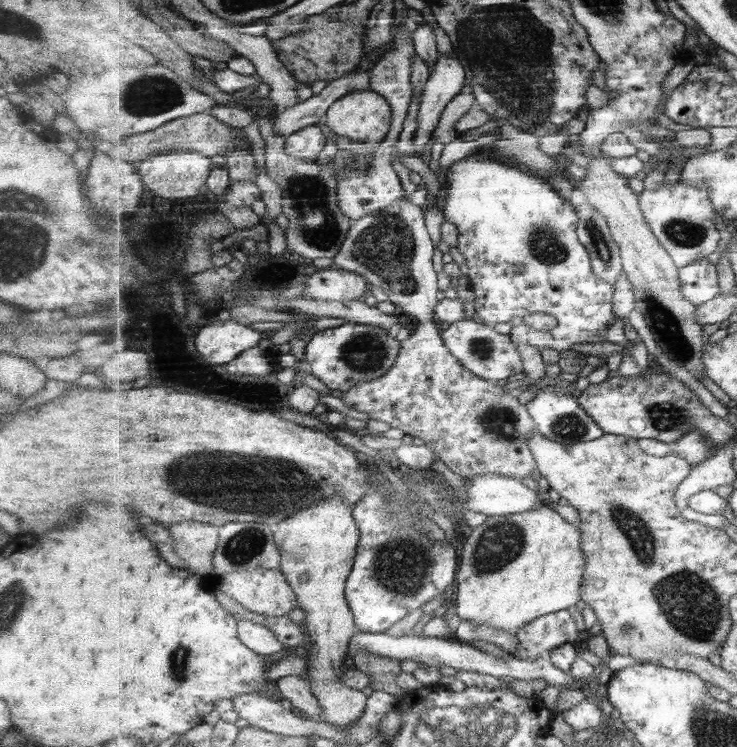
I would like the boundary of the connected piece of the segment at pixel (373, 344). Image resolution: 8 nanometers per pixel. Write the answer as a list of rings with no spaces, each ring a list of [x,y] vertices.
[[[345,322],[339,327],[315,331],[307,340],[304,358],[314,377],[322,381],[329,390],[338,390],[345,394],[361,382],[382,378],[395,365],[399,351],[401,341],[393,338],[387,328]]]

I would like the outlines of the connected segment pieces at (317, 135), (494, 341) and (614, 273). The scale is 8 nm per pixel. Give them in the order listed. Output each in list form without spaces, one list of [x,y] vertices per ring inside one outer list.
[[[318,125],[307,126],[287,136],[286,151],[303,163],[314,163],[327,144],[325,134]]]
[[[463,319],[450,324],[449,328],[442,332],[442,336],[451,354],[454,354],[463,366],[480,378],[495,382],[523,373],[523,356],[508,329],[488,325],[484,321]]]
[[[588,201],[577,206],[579,240],[589,249],[596,276],[617,284],[624,270],[619,244],[613,240],[607,218]]]

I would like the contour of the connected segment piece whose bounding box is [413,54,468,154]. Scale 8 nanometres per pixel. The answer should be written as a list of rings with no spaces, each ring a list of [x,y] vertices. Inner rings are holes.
[[[440,54],[437,65],[420,94],[413,154],[421,152],[429,142],[433,142],[443,110],[463,91],[467,82],[465,65],[459,62],[459,58]]]

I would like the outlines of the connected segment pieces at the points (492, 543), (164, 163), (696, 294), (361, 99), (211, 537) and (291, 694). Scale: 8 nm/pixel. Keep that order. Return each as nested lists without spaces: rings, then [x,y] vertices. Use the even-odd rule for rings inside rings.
[[[549,503],[521,514],[487,518],[483,524],[474,528],[462,546],[453,598],[457,604],[457,616],[462,621],[487,623],[517,634],[523,625],[539,617],[575,606],[582,598],[581,586],[587,566],[581,536],[582,528],[569,524]]]
[[[173,150],[169,153],[159,153],[151,155],[143,161],[139,161],[138,173],[142,176],[147,190],[153,190],[157,196],[155,198],[169,198],[169,200],[182,200],[195,196],[201,186],[206,186],[206,181],[211,174],[213,165],[211,157],[204,154],[192,153],[191,151]]]
[[[707,258],[680,269],[680,280],[683,296],[697,306],[717,298],[720,294],[717,264],[712,264]]]
[[[371,89],[353,91],[331,105],[324,122],[332,132],[353,141],[379,144],[389,134],[392,118],[390,102],[377,91]]]
[[[189,520],[171,525],[173,548],[183,560],[184,567],[197,576],[216,578],[213,566],[219,546],[221,527]]]
[[[285,676],[276,682],[282,698],[292,703],[293,709],[313,720],[323,720],[323,707],[313,694],[306,676]]]

